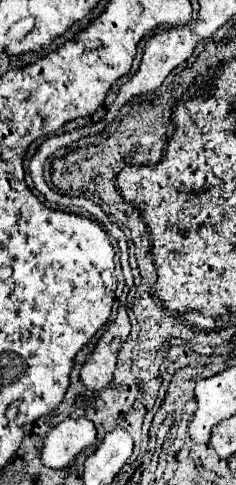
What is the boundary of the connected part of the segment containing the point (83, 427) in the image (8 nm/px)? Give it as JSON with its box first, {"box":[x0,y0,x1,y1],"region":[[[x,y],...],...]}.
{"box":[40,418,96,468],"region":[[[68,418],[54,426],[42,444],[40,462],[48,468],[68,466],[84,448],[94,444],[96,428],[86,418]]]}

